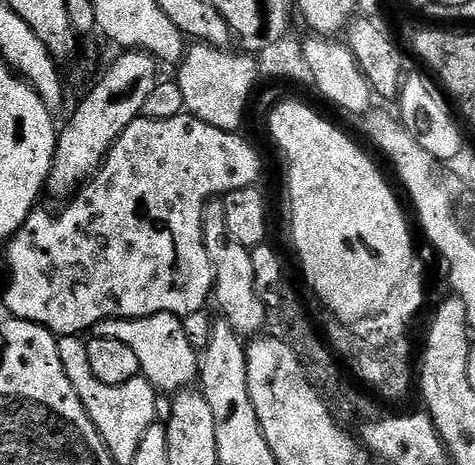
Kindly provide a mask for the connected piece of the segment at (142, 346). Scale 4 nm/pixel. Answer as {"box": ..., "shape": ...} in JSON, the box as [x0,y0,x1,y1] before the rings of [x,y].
{"box":[91,312,199,394],"shape":[[[164,312],[138,320],[104,320],[91,330],[102,340],[122,340],[139,358],[140,375],[152,382],[158,393],[176,394],[188,389],[199,376],[199,352],[185,337],[185,322],[180,316]]]}

